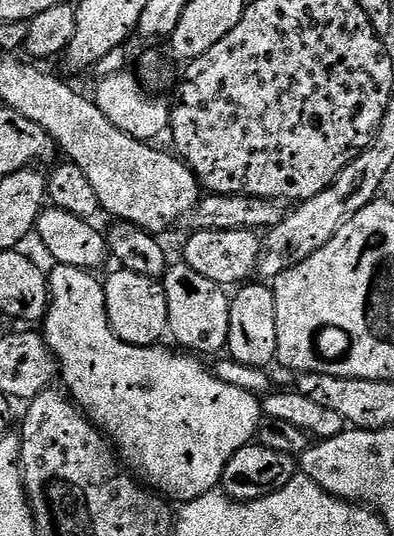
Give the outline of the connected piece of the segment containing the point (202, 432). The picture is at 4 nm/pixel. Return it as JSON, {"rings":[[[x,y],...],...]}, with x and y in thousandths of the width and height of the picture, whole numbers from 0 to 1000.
{"rings":[[[140,494],[132,496],[132,500],[127,500],[124,519],[119,522],[119,541],[129,547],[129,558],[119,565],[119,588],[104,597],[104,623],[109,634],[119,638],[119,649],[129,653],[129,660],[140,666],[145,692],[155,701],[155,715],[160,707],[162,718],[173,722],[168,728],[175,731],[178,743],[188,746],[201,765],[272,813],[305,858],[310,858],[381,914],[454,942],[485,938],[500,927],[548,914],[548,910],[558,907],[566,877],[576,866],[581,866],[584,854],[591,853],[607,838],[635,828],[640,821],[650,817],[657,802],[657,785],[670,780],[660,739],[645,729],[602,726],[602,718],[571,718],[571,711],[553,707],[533,683],[523,685],[520,679],[503,677],[500,672],[505,670],[497,668],[492,660],[467,659],[454,651],[431,655],[429,649],[414,647],[416,644],[350,647],[348,644],[327,644],[317,636],[307,636],[292,627],[287,614],[277,606],[277,591],[266,576],[261,528],[254,526],[254,522],[241,522],[244,515],[234,511],[234,507],[208,506],[193,498],[155,498]]]}

